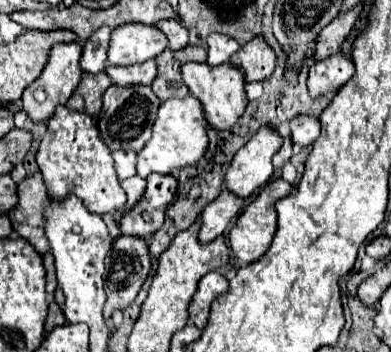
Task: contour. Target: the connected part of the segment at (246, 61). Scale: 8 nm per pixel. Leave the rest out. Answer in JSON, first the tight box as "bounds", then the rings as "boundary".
{"bounds":[231,37,275,81],"boundary":[[[255,37],[231,57],[231,63],[243,69],[245,81],[263,81],[275,69],[275,53],[263,37]]]}

